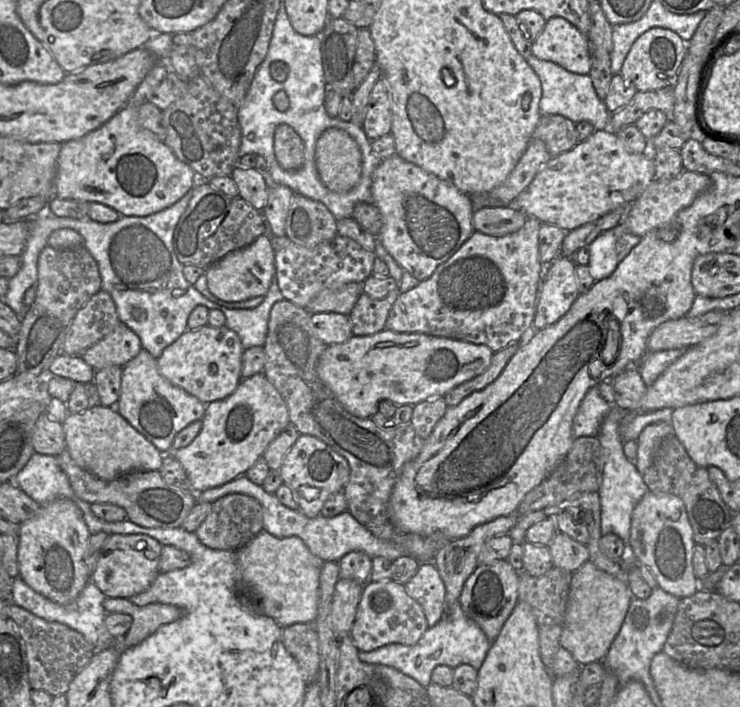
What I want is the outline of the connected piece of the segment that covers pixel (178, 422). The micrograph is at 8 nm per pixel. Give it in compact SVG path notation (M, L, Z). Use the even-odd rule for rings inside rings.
M142 348L136 357L123 366L120 398L116 409L159 451L169 453L175 436L190 423L204 417L206 404L170 383L160 373L157 359Z

